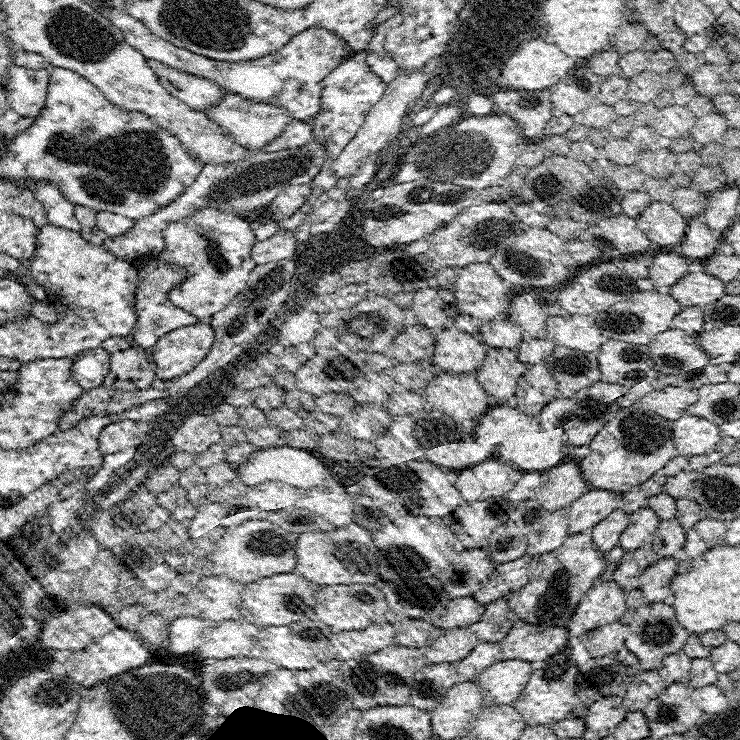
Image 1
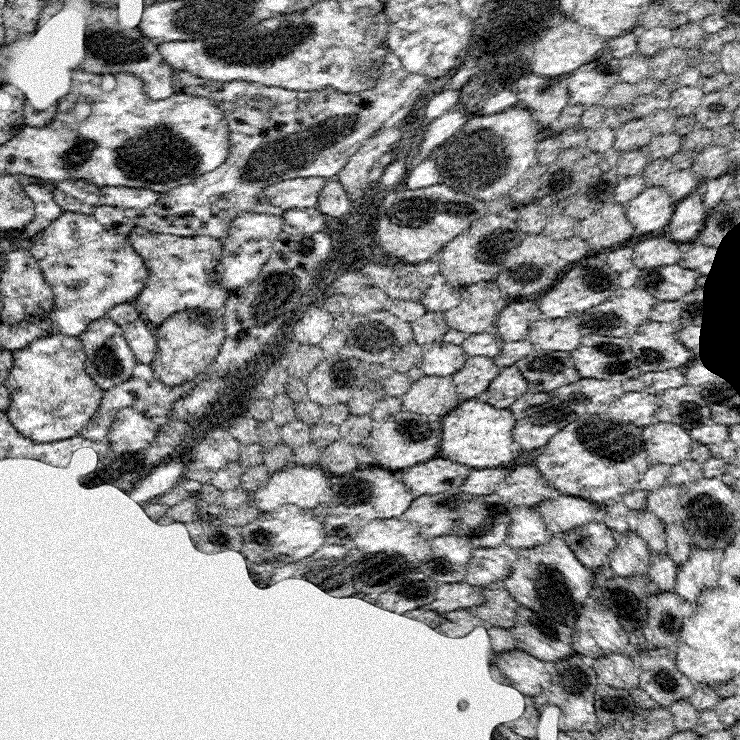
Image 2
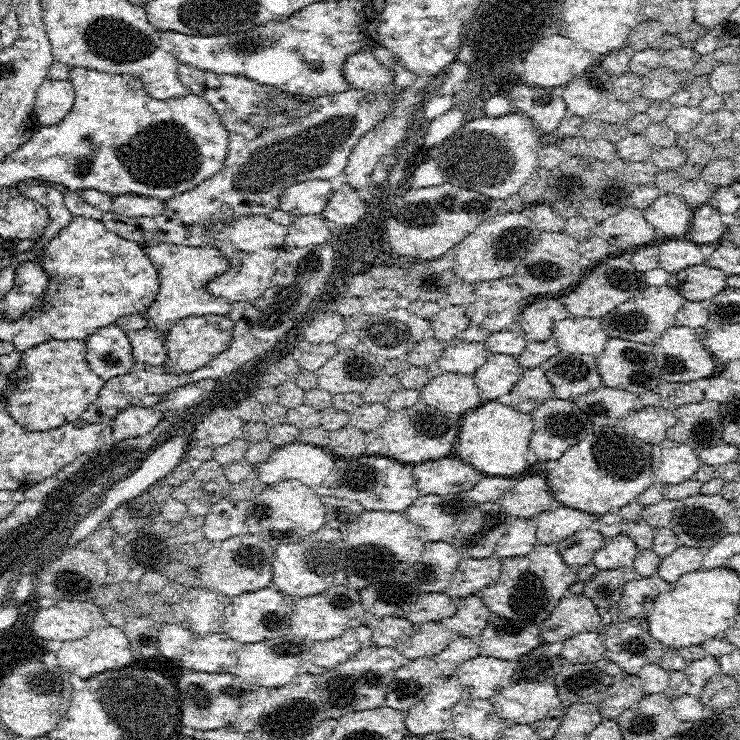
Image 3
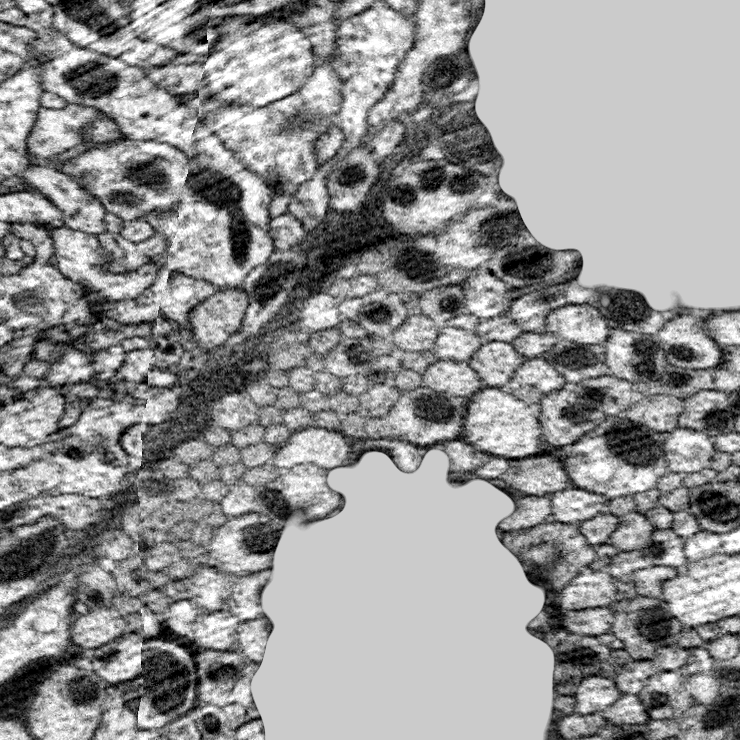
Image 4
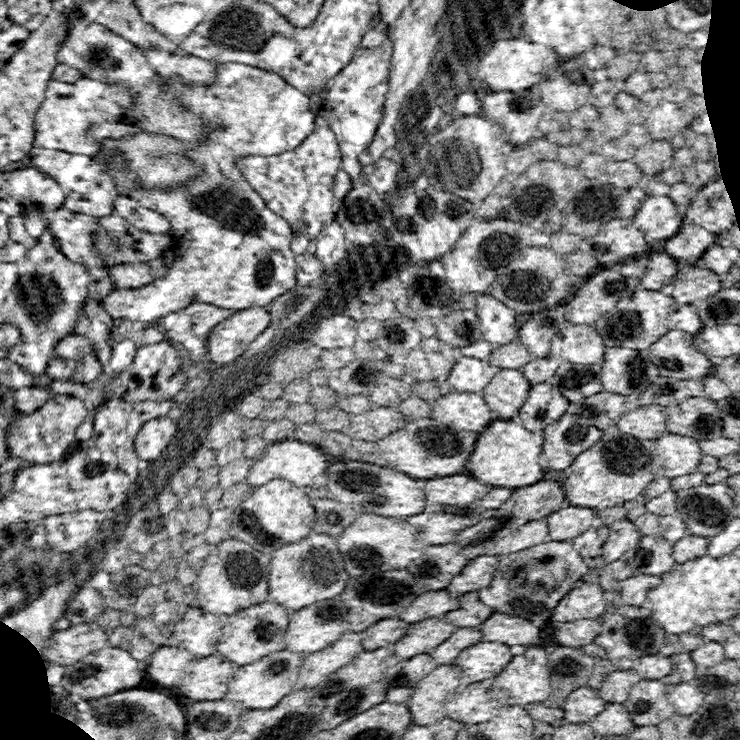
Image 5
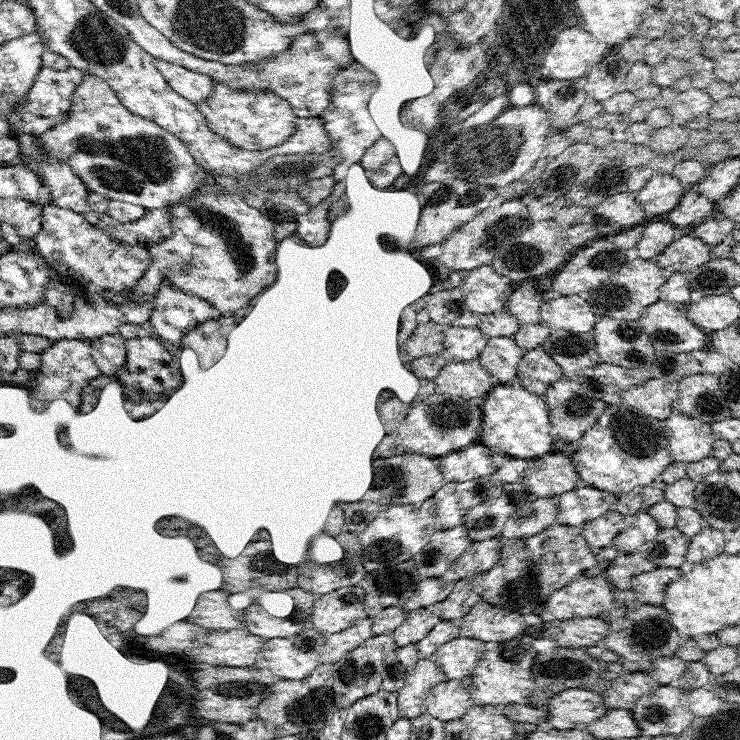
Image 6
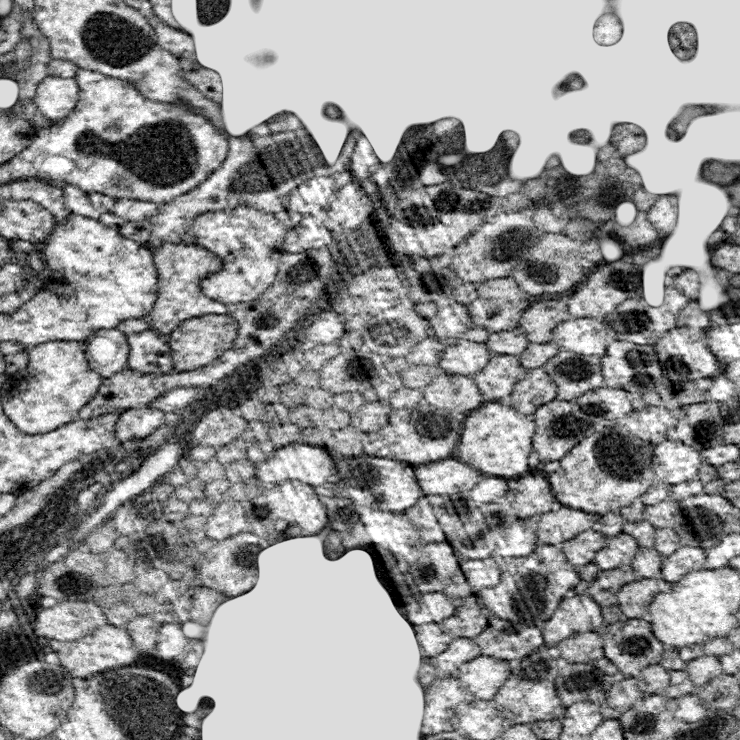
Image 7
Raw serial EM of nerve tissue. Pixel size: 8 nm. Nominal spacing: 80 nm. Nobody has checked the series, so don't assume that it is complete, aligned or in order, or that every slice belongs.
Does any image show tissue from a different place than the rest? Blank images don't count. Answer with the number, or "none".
none

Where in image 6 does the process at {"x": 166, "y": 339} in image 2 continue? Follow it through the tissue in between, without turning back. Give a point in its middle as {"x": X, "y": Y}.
{"x": 212, "y": 347}

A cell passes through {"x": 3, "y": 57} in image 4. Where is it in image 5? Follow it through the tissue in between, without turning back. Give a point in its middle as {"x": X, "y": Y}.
{"x": 11, "y": 36}

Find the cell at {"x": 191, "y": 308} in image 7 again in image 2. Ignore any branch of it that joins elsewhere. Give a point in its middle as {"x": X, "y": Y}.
{"x": 181, "y": 269}

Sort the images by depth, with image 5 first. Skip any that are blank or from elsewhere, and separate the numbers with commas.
5, 4, 6, 1, 7, 3, 2

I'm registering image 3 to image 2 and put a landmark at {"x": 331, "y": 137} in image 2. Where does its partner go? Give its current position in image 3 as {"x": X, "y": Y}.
{"x": 327, "y": 139}

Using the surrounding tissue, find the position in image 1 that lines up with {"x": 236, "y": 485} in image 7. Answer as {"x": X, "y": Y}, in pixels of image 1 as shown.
{"x": 215, "y": 488}

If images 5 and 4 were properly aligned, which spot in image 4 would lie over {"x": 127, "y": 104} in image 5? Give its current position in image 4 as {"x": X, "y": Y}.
{"x": 120, "y": 120}

